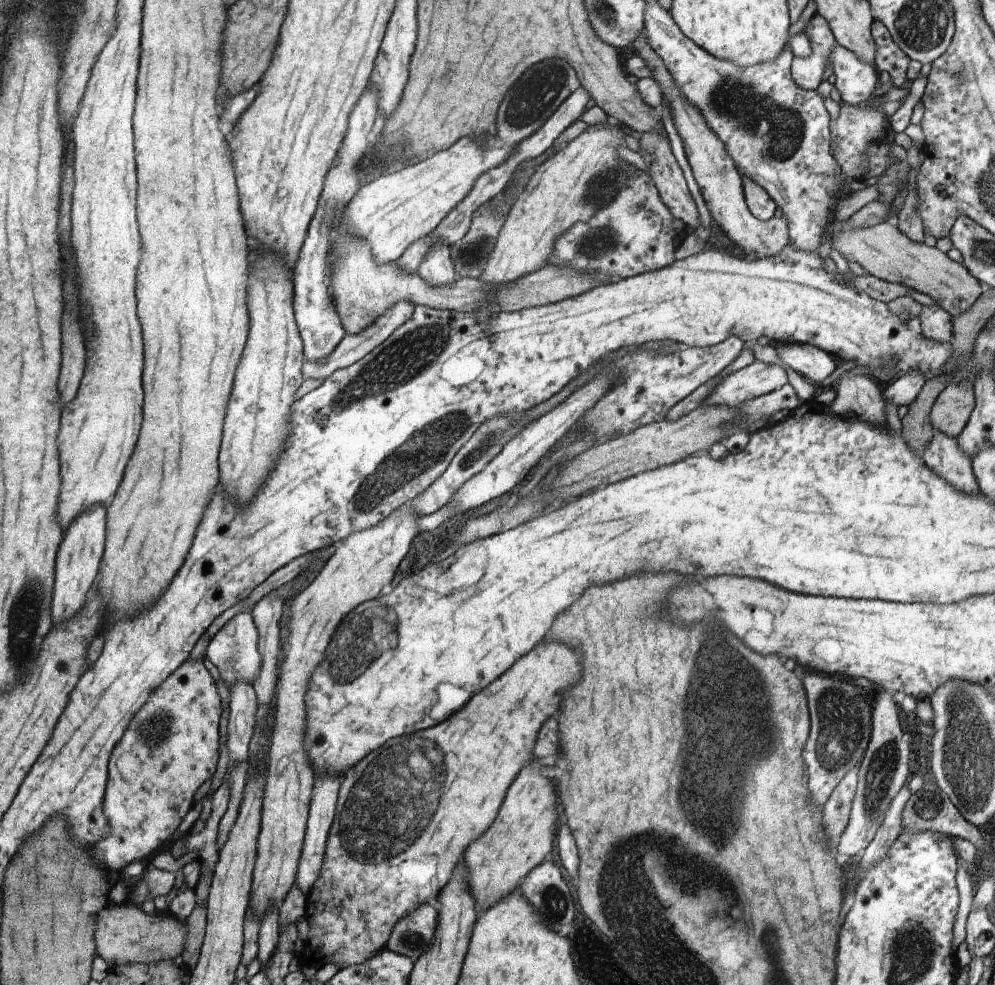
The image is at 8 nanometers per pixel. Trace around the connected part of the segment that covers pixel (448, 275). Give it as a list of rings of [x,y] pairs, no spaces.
[[[438,240],[432,244],[428,250],[426,260],[422,260],[422,266],[418,269],[422,280],[426,280],[430,286],[442,286],[442,284],[452,284],[458,279],[455,271],[454,258],[450,258],[449,244],[444,244]]]

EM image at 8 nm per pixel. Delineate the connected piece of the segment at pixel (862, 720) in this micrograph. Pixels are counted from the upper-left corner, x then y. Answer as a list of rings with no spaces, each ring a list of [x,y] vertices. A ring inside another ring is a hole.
[[[806,674],[806,678],[802,680],[808,694],[808,708],[812,720],[812,730],[804,748],[804,758],[810,776],[810,794],[816,804],[824,804],[836,785],[846,776],[846,772],[850,772],[854,766],[861,763],[870,740],[872,707],[866,702],[866,678],[857,680],[858,684],[860,681],[861,690],[858,690],[857,684],[851,684],[853,679],[842,676]],[[820,756],[824,756],[826,760],[820,760]]]

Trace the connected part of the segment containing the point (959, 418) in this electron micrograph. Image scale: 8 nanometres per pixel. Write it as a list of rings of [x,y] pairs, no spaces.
[[[960,380],[960,382],[948,384],[938,394],[938,398],[930,410],[933,430],[956,438],[966,426],[975,404],[973,382]]]

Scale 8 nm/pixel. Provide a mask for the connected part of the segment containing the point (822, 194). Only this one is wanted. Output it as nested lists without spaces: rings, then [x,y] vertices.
[[[656,2],[646,4],[645,30],[648,44],[664,60],[668,72],[672,74],[684,98],[702,112],[706,124],[725,142],[726,149],[733,157],[740,175],[754,180],[758,186],[765,188],[777,207],[783,211],[783,217],[788,222],[788,244],[794,246],[796,250],[818,254],[821,236],[824,230],[830,227],[835,205],[841,196],[843,182],[840,174],[843,170],[830,153],[831,120],[824,106],[824,99],[815,90],[802,90],[792,80],[791,60],[794,56],[790,46],[786,45],[782,54],[772,62],[740,68],[732,62],[718,60],[718,57],[712,56],[690,40],[678,28],[669,10]]]

